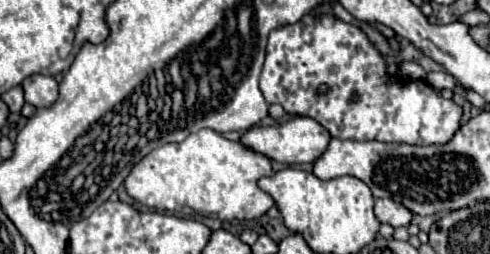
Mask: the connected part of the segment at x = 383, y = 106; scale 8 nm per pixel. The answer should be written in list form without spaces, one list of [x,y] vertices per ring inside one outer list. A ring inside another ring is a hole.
[[[306,16],[294,26],[282,26],[270,32],[266,62],[260,76],[260,90],[268,104],[280,104],[288,114],[310,116],[320,122],[334,138],[350,140],[378,140],[378,142],[404,142],[416,146],[446,144],[454,138],[460,128],[462,108],[452,100],[446,100],[432,92],[432,86],[424,80],[408,82],[400,80],[388,86],[386,78],[386,60],[378,50],[368,42],[364,32],[352,24],[346,24],[332,16]],[[320,84],[328,84],[330,92],[320,96],[316,90]]]

